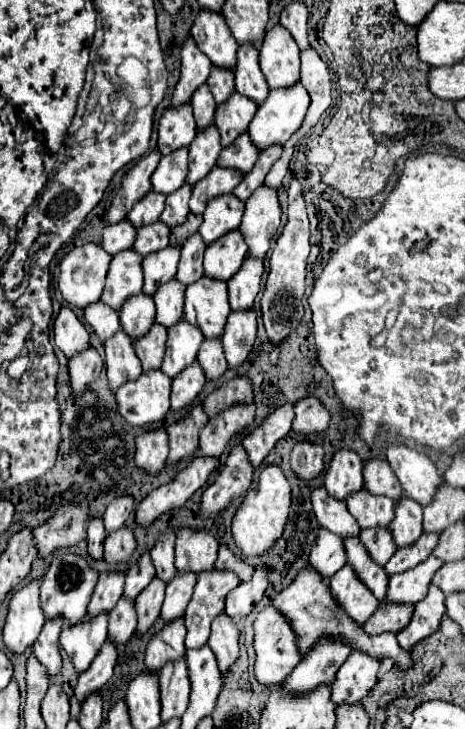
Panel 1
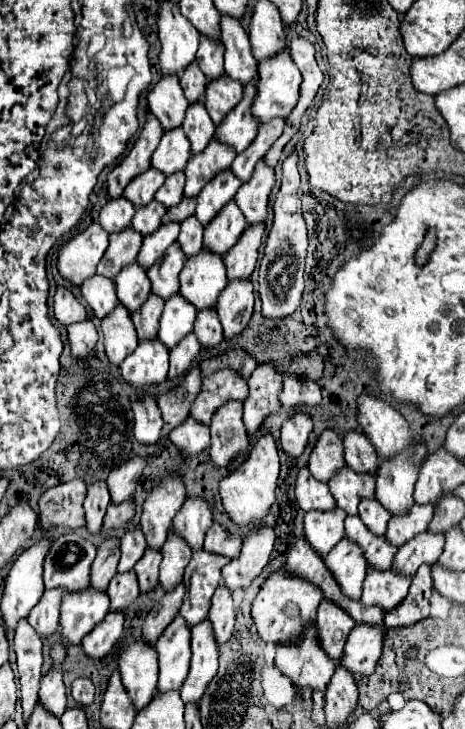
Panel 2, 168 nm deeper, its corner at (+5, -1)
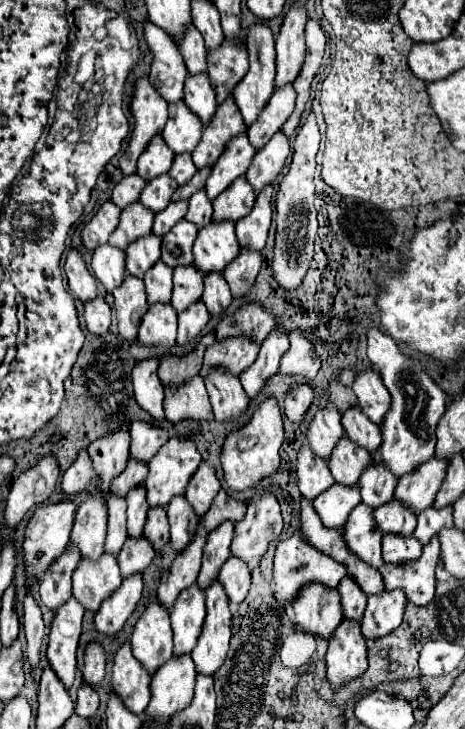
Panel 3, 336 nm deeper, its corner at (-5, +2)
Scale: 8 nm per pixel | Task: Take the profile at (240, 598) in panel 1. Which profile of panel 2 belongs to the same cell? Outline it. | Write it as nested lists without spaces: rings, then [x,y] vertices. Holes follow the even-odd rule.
[[[267,526],[255,528],[245,540],[241,548],[241,558],[231,560],[223,568],[223,582],[225,586],[235,592],[235,590],[247,590],[253,580],[261,574],[261,570],[269,562],[269,554],[275,544],[275,534]]]

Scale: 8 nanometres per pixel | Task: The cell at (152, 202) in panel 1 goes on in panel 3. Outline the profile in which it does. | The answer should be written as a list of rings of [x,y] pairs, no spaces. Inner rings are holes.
[[[159,133],[149,141],[145,151],[141,153],[141,157],[137,161],[137,173],[149,181],[161,173],[167,173],[173,165],[173,157],[175,157],[175,153],[171,153],[171,149],[167,147],[167,143],[163,141],[163,137]]]

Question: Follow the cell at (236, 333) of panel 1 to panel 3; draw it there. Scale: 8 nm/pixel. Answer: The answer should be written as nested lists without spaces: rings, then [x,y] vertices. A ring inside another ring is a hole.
[[[239,249],[239,257],[235,257],[235,261],[231,261],[231,265],[227,265],[227,269],[223,271],[233,291],[233,297],[245,295],[251,289],[261,265],[263,265],[261,253],[255,253],[255,249]]]

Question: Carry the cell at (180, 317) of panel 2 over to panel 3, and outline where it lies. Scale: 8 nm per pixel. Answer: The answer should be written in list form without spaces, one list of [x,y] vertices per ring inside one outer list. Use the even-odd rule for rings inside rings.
[[[179,265],[173,269],[173,297],[171,305],[177,313],[185,311],[191,303],[199,301],[203,295],[203,277],[195,273],[195,265]]]

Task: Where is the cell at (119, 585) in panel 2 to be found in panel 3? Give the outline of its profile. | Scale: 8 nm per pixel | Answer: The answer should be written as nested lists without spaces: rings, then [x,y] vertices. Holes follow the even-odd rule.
[[[145,535],[139,537],[139,541],[131,541],[127,537],[127,541],[123,543],[123,549],[119,551],[121,575],[127,577],[133,573],[143,573],[153,557],[155,557],[155,549],[151,549],[151,543],[147,541]]]

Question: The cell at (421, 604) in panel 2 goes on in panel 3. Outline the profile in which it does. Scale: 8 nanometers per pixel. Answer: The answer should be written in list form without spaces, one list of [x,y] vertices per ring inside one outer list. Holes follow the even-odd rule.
[[[431,537],[427,545],[423,545],[423,553],[419,559],[409,561],[407,565],[381,565],[379,571],[385,581],[385,589],[403,589],[407,595],[407,601],[421,607],[427,605],[435,597],[435,565],[439,561],[439,539]]]

